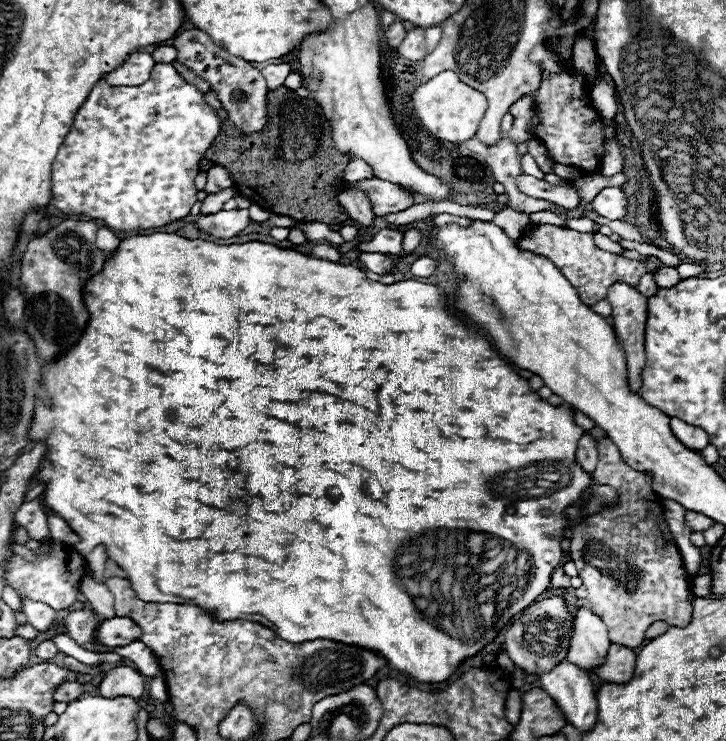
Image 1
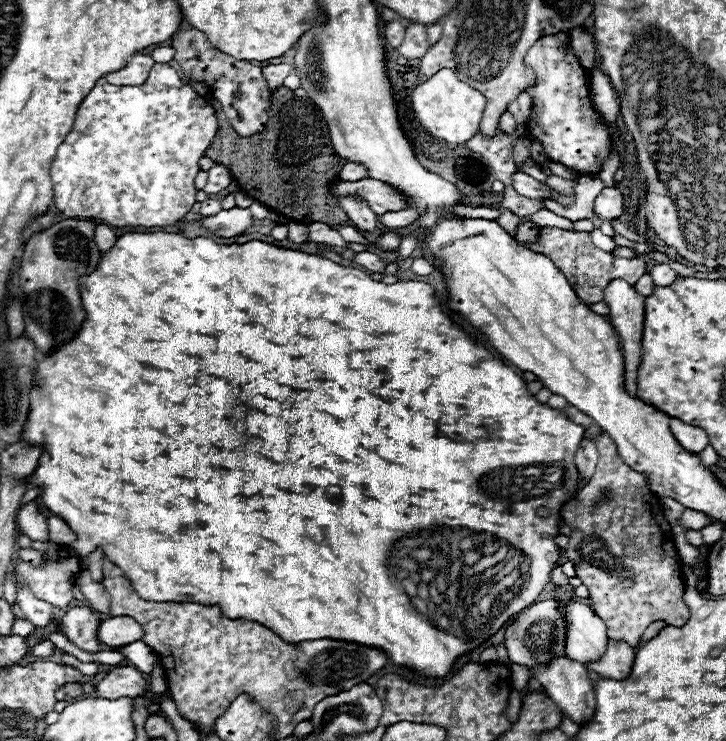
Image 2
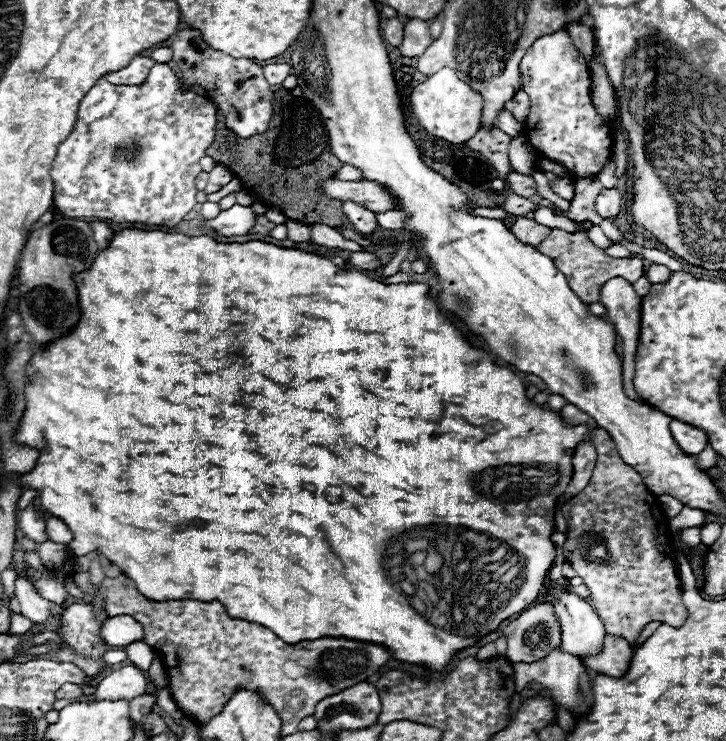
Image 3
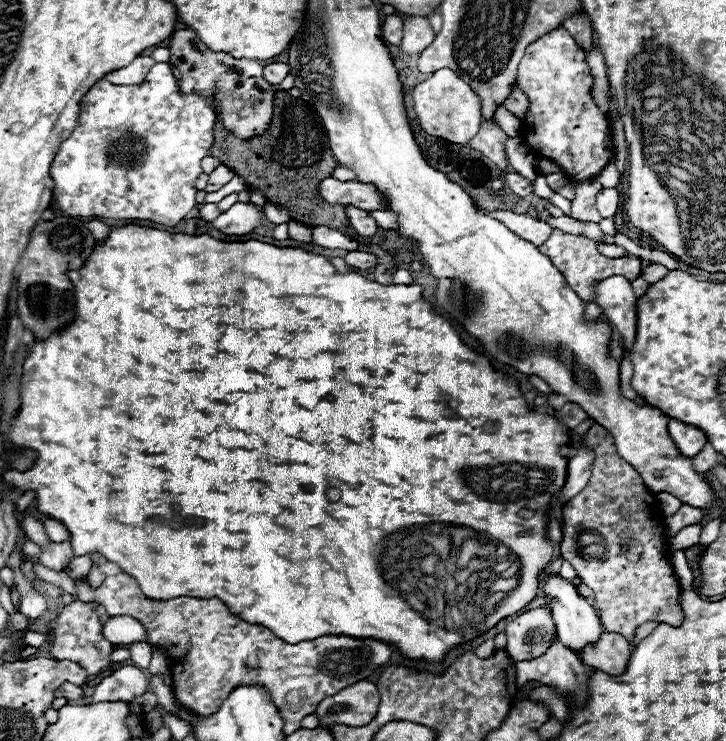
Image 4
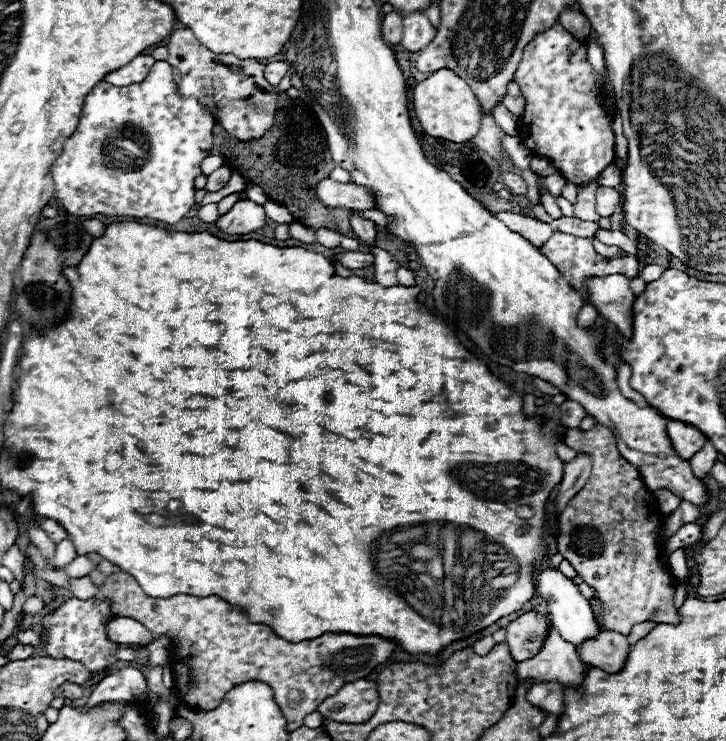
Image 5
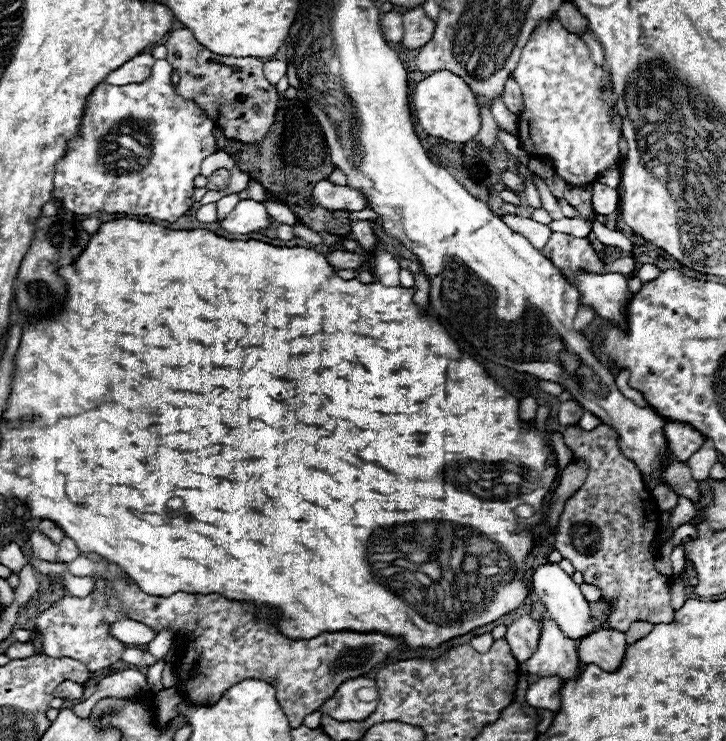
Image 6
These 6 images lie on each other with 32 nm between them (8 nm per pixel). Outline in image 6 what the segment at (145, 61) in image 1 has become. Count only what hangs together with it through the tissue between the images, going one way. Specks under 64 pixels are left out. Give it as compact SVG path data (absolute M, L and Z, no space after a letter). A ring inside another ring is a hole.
M138 54L132 60L128 60L126 64L122 64L120 68L112 70L106 76L106 82L114 84L114 86L146 82L152 76L152 66L154 66L152 54Z

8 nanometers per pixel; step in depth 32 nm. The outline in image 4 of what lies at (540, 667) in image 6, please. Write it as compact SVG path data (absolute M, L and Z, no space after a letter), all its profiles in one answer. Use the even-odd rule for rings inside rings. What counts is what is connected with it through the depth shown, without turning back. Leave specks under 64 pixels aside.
M556 638L550 648L528 662L516 662L516 684L524 686L528 680L538 680L540 684L558 686L562 694L574 692L580 702L586 700L586 680L588 666L580 660L580 656L566 648L560 638Z

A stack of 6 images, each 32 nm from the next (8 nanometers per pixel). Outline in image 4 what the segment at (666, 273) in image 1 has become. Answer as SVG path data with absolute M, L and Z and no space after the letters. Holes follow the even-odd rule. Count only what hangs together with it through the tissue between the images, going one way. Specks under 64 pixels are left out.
M650 264L650 266L646 266L644 270L642 270L642 278L646 280L646 282L658 282L660 278L664 278L666 276L666 272L668 272L668 268L664 268L664 266L660 266L660 264Z

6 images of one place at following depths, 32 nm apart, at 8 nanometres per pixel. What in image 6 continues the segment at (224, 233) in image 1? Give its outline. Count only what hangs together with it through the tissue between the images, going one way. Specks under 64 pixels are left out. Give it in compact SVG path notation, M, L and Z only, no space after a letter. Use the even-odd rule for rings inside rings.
M256 200L238 202L236 208L220 222L222 228L230 234L250 234L264 228L270 228L272 218L266 212L266 206Z

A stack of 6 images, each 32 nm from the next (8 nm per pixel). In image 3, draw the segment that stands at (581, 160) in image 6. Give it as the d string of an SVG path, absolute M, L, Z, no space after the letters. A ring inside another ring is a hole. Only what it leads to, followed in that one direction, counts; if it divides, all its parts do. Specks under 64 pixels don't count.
M558 30L538 38L520 62L522 90L530 96L530 114L524 122L526 140L546 158L562 164L576 178L596 176L612 156L612 132L590 98L592 76L570 34Z

